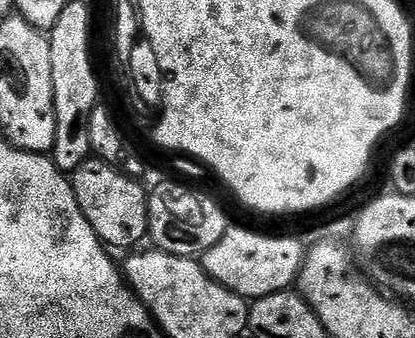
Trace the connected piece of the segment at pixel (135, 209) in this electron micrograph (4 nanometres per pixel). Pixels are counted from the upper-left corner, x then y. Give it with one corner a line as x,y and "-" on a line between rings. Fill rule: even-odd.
89,158
81,165
77,165
75,171
70,172
71,188
73,189
73,197
77,197
77,205
81,205
81,213
85,213
85,221
89,221
89,225
93,225
93,233
97,233
100,243
108,248
115,247
131,247
127,249
135,249
140,246
142,239
148,238
149,232
149,205
147,197
148,188
140,182
140,180
129,177
125,172
118,171
113,165
109,165
104,159

